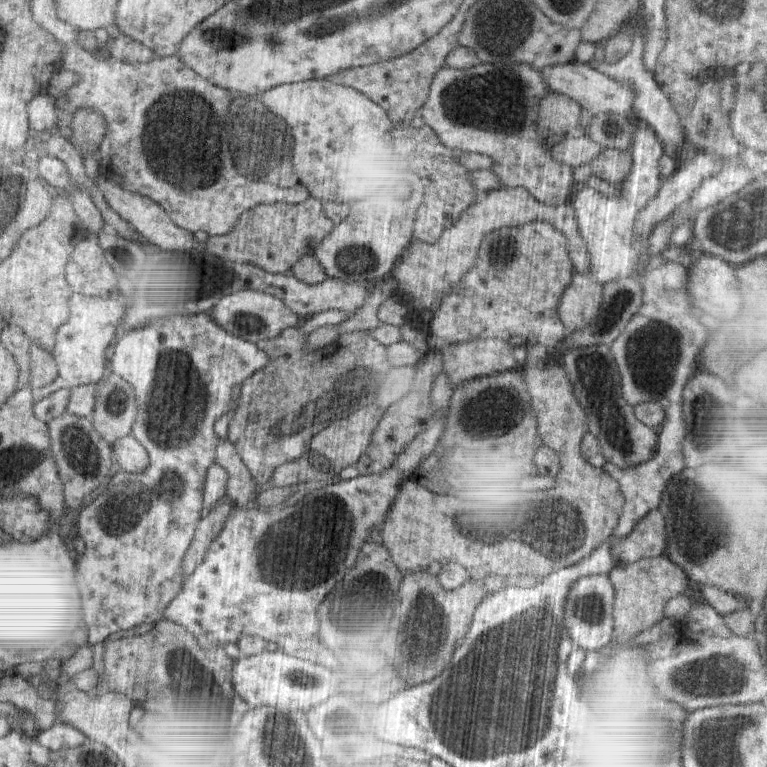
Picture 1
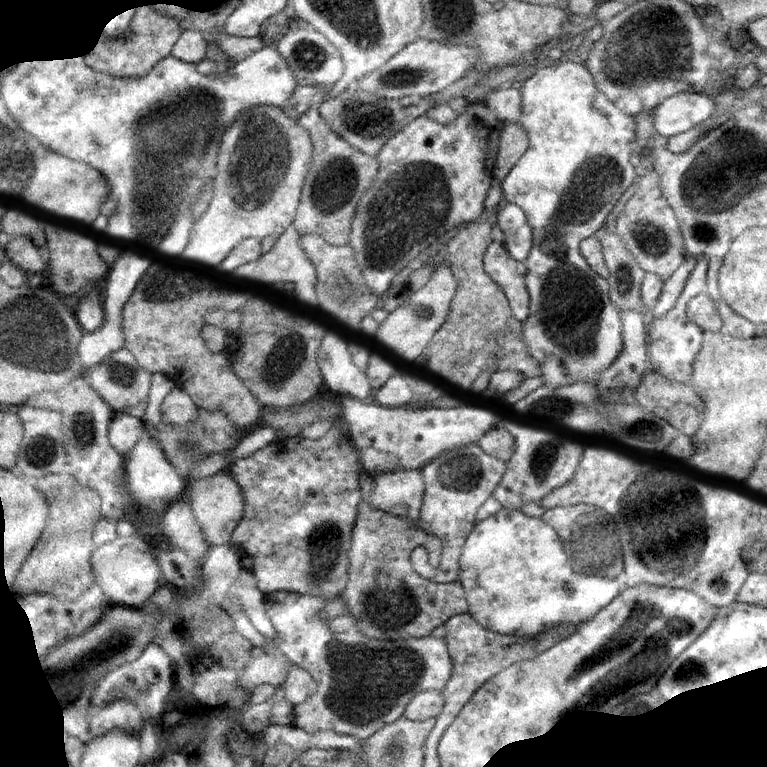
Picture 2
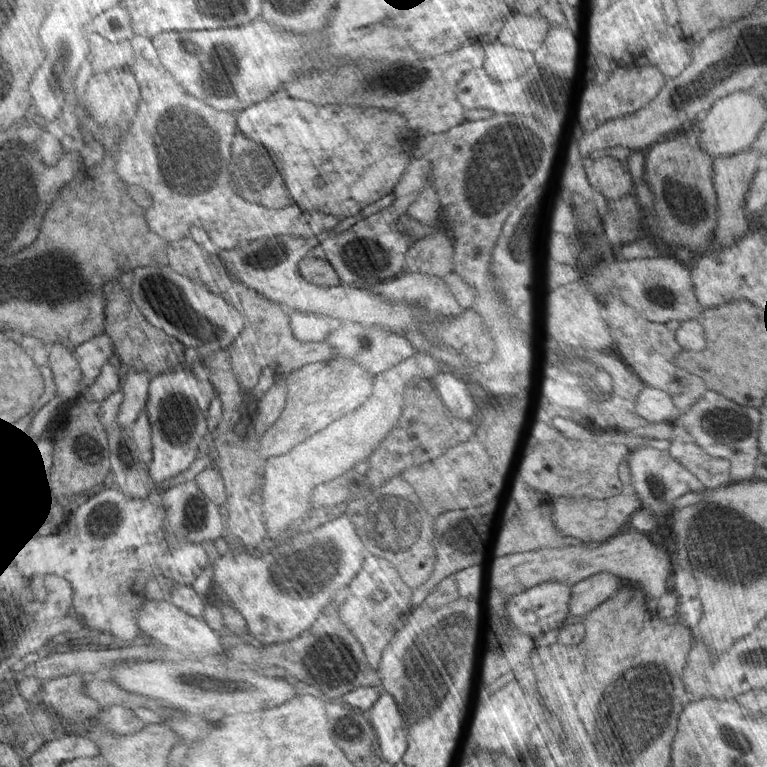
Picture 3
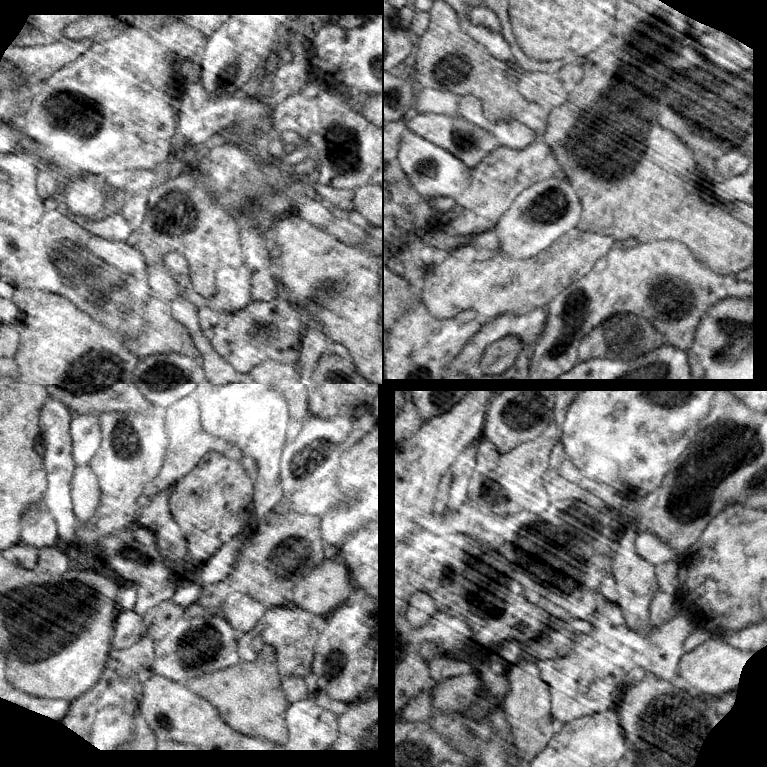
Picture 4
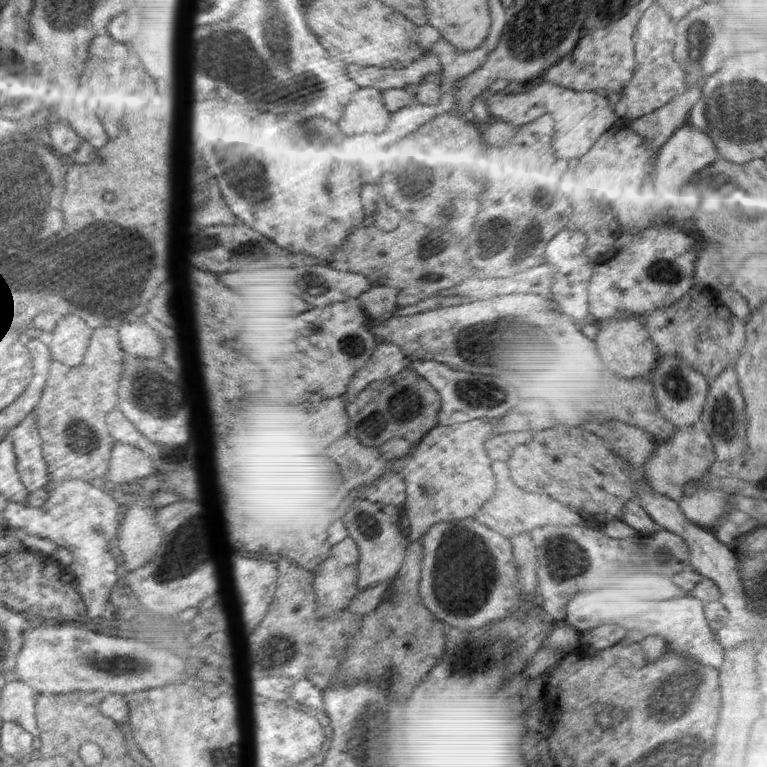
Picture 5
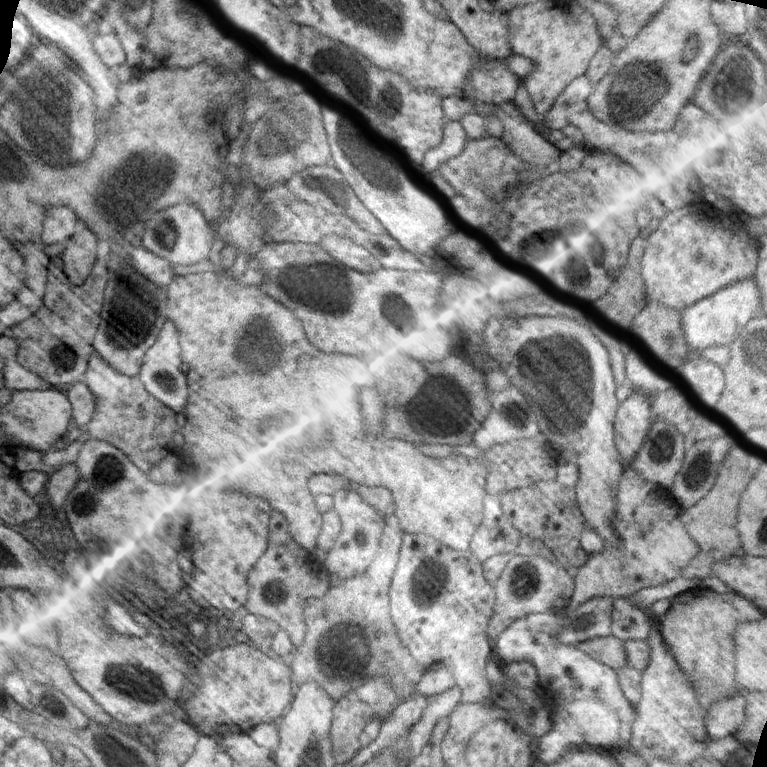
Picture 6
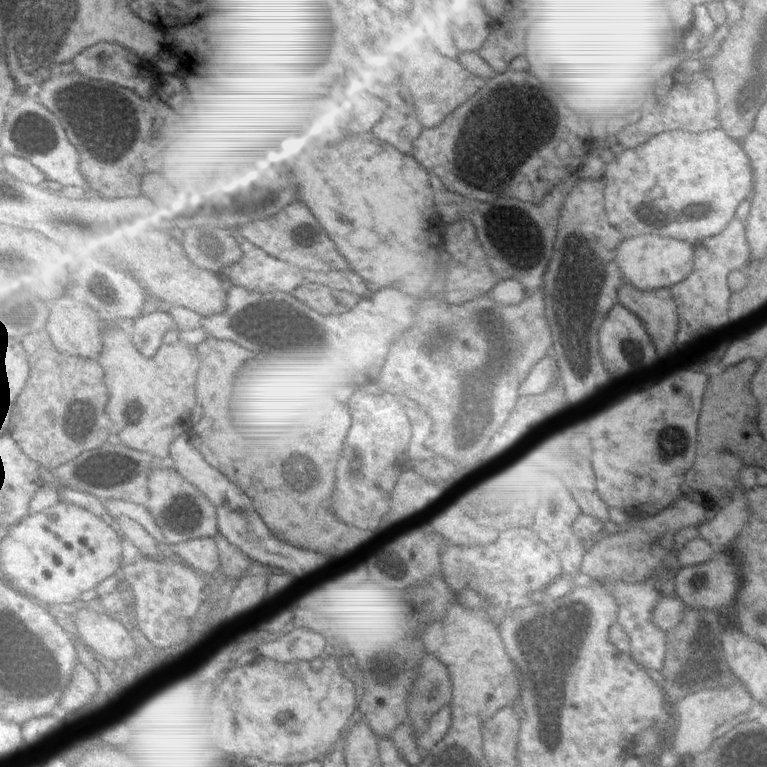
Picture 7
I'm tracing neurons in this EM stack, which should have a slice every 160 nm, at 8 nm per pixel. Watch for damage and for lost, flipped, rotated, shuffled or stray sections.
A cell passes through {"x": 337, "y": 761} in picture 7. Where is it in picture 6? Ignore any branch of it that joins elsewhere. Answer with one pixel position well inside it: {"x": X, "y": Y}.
{"x": 252, "y": 765}

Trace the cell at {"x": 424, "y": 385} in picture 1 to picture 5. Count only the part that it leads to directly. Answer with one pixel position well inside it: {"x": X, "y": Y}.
{"x": 384, "y": 534}

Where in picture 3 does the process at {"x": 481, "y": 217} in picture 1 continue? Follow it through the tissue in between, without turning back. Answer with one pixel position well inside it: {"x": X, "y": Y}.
{"x": 431, "y": 255}

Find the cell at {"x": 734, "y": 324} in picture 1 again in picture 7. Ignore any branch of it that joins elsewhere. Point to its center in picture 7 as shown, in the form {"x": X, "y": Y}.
{"x": 728, "y": 423}

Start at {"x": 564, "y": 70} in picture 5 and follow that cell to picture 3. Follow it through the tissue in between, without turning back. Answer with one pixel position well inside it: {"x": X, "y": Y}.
{"x": 633, "y": 31}

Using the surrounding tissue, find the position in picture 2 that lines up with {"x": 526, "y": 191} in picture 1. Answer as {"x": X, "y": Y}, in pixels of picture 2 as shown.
{"x": 319, "y": 602}

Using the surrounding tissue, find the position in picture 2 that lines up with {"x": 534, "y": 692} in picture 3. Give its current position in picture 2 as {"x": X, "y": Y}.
{"x": 102, "y": 156}

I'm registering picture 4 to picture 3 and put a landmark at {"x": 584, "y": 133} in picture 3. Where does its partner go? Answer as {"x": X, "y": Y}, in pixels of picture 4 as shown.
{"x": 515, "y": 687}

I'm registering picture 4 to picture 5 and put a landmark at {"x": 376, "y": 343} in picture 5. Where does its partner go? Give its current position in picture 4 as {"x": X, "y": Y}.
{"x": 438, "y": 422}

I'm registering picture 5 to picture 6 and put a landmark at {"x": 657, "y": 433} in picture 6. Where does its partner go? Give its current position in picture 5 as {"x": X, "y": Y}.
{"x": 667, "y": 367}

